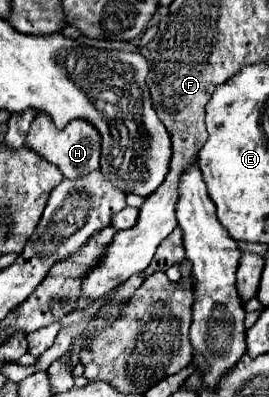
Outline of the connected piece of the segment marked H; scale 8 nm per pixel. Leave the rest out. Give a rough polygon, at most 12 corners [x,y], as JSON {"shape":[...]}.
{"shape":[[37,115],[25,147],[65,179],[99,169],[101,137],[87,121],[53,129]]}

